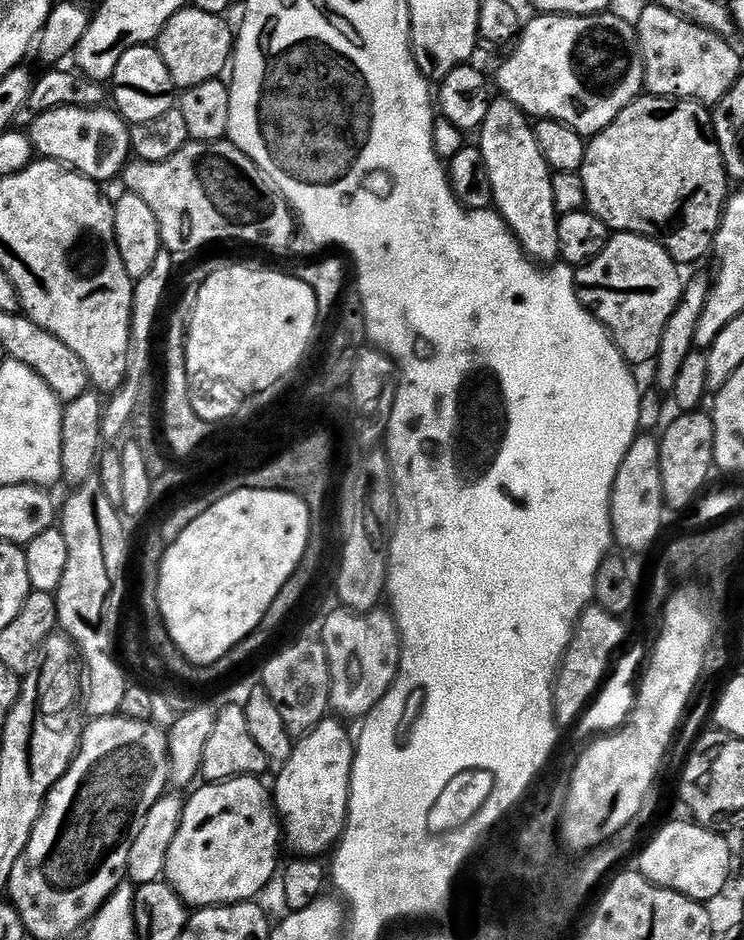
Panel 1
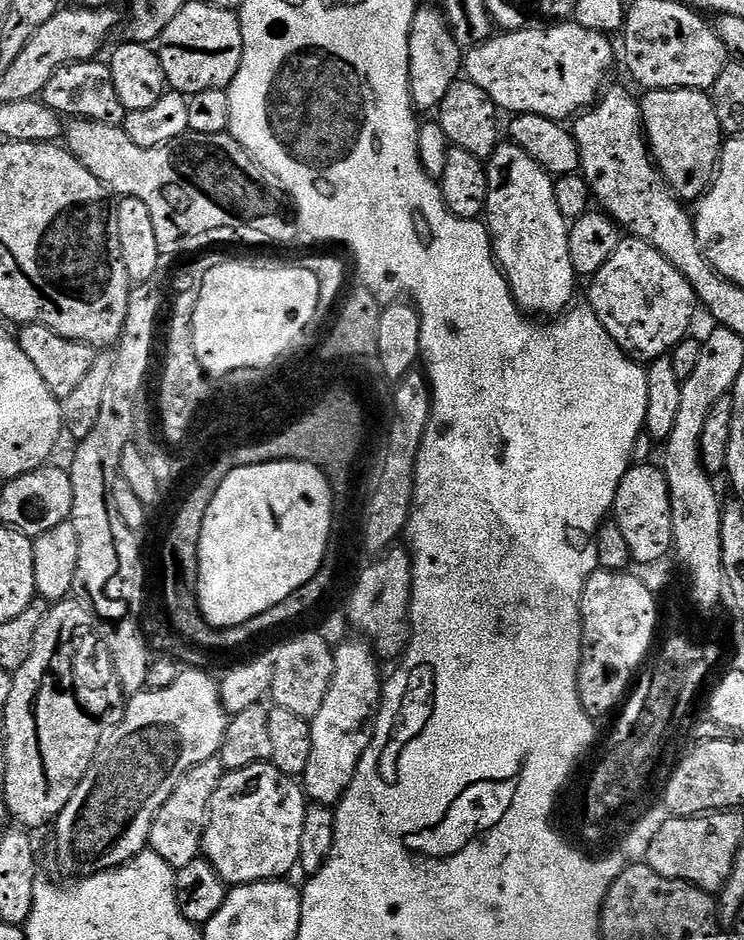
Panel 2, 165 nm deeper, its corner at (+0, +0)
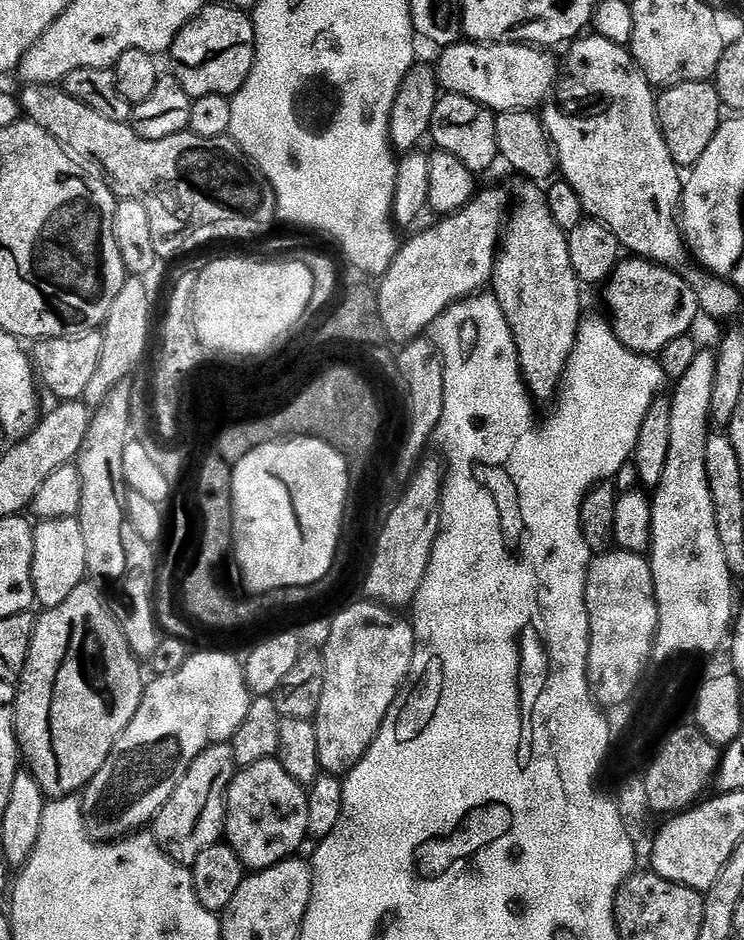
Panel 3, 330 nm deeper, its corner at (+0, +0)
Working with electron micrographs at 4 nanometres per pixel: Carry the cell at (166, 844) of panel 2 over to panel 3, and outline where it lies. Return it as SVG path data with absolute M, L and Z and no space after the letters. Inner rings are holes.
M231 743L211 744L186 770L182 782L170 794L166 806L155 813L156 825L150 828L161 850L176 864L190 866L206 850L206 846L221 843L224 819L228 809L228 787L237 774L236 759Z

